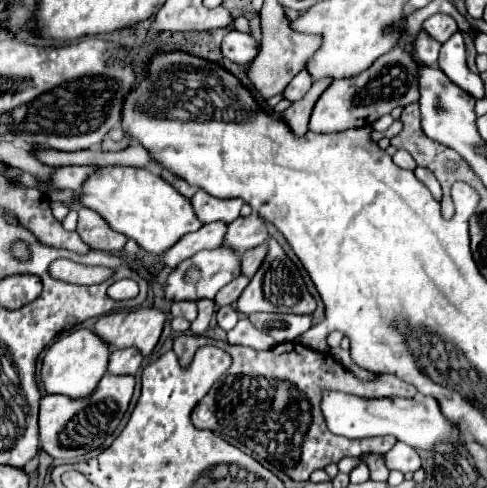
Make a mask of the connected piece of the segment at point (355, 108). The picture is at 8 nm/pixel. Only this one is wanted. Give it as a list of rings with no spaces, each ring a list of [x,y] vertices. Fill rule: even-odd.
[[[396,46],[380,56],[366,72],[344,80],[334,80],[314,104],[308,128],[312,132],[340,132],[348,128],[362,128],[366,124],[370,126],[380,116],[390,114],[396,106],[408,106],[412,102],[418,102],[418,76],[420,72],[416,58]]]

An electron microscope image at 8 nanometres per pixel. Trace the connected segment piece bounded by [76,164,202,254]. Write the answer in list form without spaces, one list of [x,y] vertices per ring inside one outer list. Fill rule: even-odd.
[[[98,166],[86,178],[76,196],[76,202],[98,212],[112,230],[134,238],[140,248],[152,254],[162,254],[172,248],[184,234],[202,226],[196,218],[192,204],[176,188],[172,188],[160,174],[134,166]]]

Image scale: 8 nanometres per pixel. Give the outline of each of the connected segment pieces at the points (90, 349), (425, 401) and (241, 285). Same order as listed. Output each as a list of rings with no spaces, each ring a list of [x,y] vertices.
[[[80,328],[72,330],[68,334],[62,334],[44,354],[42,368],[40,368],[40,380],[46,390],[46,394],[64,394],[70,398],[86,398],[94,392],[100,378],[106,374],[108,368],[108,356],[110,348],[94,336],[92,330]]]
[[[324,392],[320,406],[328,430],[348,438],[394,436],[396,440],[422,450],[432,450],[436,442],[460,446],[458,428],[450,420],[446,420],[446,416],[440,412],[438,402],[432,396],[416,394],[414,398],[398,398],[398,396],[362,398],[346,392]]]
[[[238,276],[234,278],[230,284],[226,284],[214,298],[214,304],[220,308],[220,306],[228,306],[228,304],[234,304],[238,300],[238,296],[242,294],[242,290],[246,288],[246,284],[250,282],[250,278],[246,276]]]

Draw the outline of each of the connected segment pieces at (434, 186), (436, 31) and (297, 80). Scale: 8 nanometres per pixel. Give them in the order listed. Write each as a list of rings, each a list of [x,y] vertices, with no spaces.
[[[416,168],[414,170],[414,174],[416,174],[416,178],[432,192],[432,196],[436,198],[436,200],[440,200],[442,198],[442,190],[440,190],[440,184],[438,184],[438,180],[436,180],[436,176],[430,172],[430,170],[426,170],[426,168]]]
[[[434,14],[434,16],[430,16],[428,20],[424,20],[422,30],[424,30],[430,38],[434,38],[436,42],[442,44],[442,42],[446,42],[446,40],[458,30],[458,26],[456,26],[454,18],[446,16],[446,14]]]
[[[302,70],[300,74],[296,74],[294,78],[292,78],[292,82],[286,86],[286,90],[282,92],[282,96],[286,98],[286,100],[290,100],[290,102],[296,102],[296,100],[300,100],[306,92],[308,92],[308,88],[312,86],[312,78],[310,78],[310,74],[306,72],[306,70]]]

